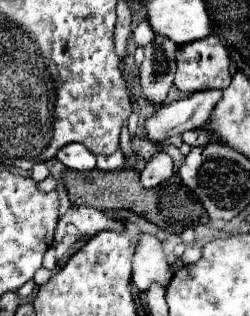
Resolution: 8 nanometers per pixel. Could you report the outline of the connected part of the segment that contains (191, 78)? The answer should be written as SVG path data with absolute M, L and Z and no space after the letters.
M218 36L180 46L176 52L176 64L174 86L182 92L222 90L232 78L228 72L228 50Z

